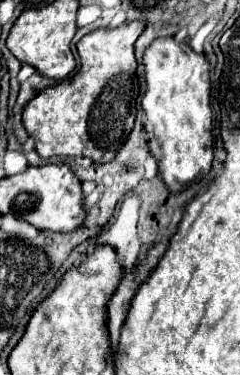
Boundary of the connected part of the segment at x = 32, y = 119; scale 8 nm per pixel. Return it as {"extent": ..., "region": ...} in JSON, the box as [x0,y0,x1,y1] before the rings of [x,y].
{"extent":[24,21,146,163],"region":[[[128,21],[120,27],[100,27],[88,35],[84,35],[76,47],[80,53],[80,69],[72,75],[62,79],[58,85],[46,87],[40,91],[26,107],[24,107],[24,127],[28,129],[30,137],[36,141],[36,151],[40,157],[90,157],[94,163],[108,163],[116,157],[120,147],[126,143],[134,119],[136,119],[136,87],[134,87],[134,73],[138,69],[134,57],[134,43],[146,29],[146,21]]]}

